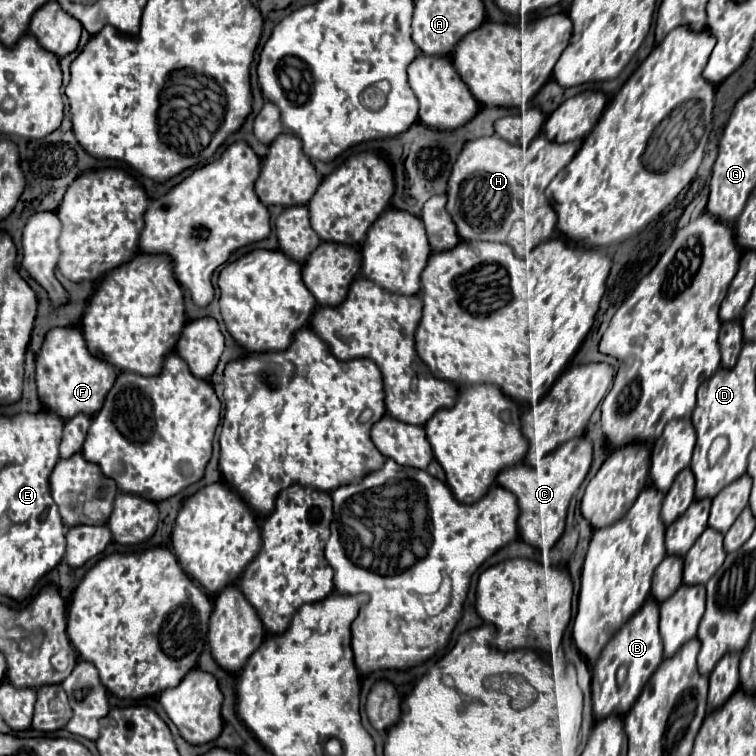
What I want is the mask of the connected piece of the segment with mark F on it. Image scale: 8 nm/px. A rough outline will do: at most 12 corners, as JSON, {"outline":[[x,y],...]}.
{"outline":[[76,327],[48,331],[36,391],[64,421],[94,417],[116,377]]}

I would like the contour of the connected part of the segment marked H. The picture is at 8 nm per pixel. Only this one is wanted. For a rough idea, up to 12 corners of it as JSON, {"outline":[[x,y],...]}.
{"outline":[[466,143],[446,209],[464,241],[548,241],[576,143]]}

